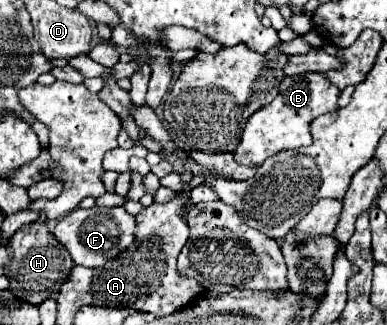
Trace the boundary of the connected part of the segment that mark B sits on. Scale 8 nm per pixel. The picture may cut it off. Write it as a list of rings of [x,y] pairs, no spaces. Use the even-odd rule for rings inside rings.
[[[300,73],[292,77],[284,77],[278,87],[278,97],[268,103],[266,107],[258,109],[246,123],[242,141],[234,151],[234,159],[240,165],[258,167],[264,163],[266,157],[272,157],[284,149],[298,149],[312,143],[310,137],[310,123],[324,113],[336,111],[340,89],[332,85],[322,73]]]

